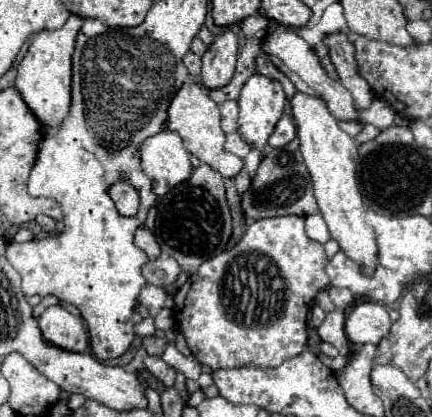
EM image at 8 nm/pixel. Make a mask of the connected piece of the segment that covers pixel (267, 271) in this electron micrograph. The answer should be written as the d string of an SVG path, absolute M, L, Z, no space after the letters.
M299 215L271 217L253 221L241 241L221 255L205 261L195 275L187 279L175 293L175 313L181 333L191 353L215 369L231 367L279 367L285 359L297 357L307 343L307 311L319 291L329 291L331 283L325 275L327 255L323 245L305 235L305 219Z

